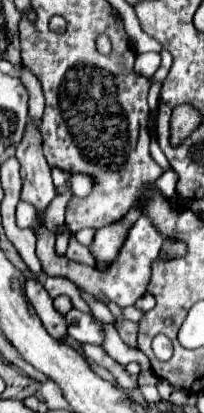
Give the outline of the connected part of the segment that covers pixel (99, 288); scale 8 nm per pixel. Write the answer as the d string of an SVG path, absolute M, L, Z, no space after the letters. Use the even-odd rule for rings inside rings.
M140 216L136 220L136 224L132 226L130 236L128 236L120 256L112 262L112 266L108 266L108 270L98 270L98 268L92 268L92 266L68 260L66 256L56 256L56 252L54 252L56 234L50 232L46 226L36 230L36 240L38 240L36 254L42 262L46 276L70 278L82 292L92 294L96 302L100 302L100 298L106 296L108 302L114 302L120 308L134 306L136 300L146 294L146 288L148 288L148 282L150 282L150 272L152 272L152 262L158 258L158 252L160 252L162 242L164 242L164 238L160 238L160 232L156 230L156 226L152 226L152 220L148 216Z

